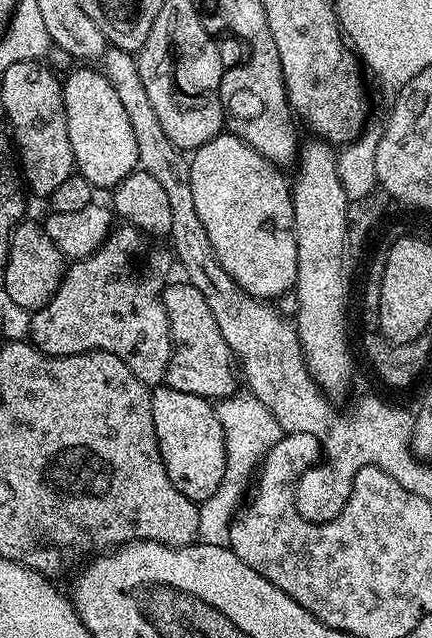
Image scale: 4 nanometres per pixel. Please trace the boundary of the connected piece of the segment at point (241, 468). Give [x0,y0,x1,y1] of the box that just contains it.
[198,393,285,547]

